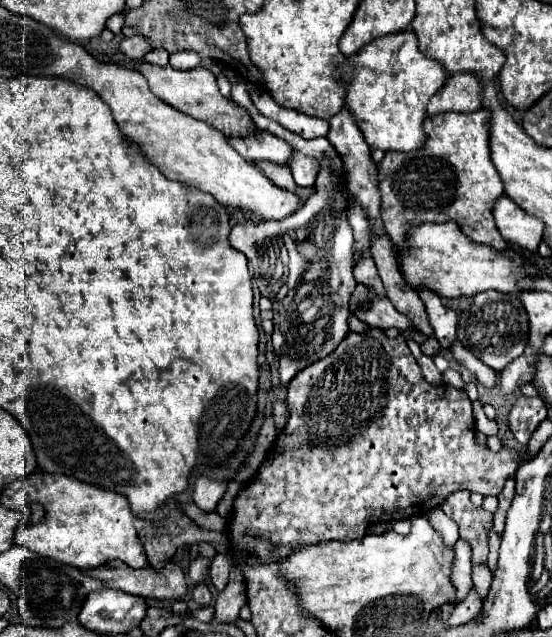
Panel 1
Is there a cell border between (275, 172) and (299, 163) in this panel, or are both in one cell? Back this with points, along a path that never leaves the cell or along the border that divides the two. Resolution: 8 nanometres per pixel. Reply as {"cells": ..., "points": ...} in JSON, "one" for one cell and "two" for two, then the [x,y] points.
{"cells":"two","points":[[289,165],[292,176],[294,177],[294,180],[296,181],[296,184],[298,184],[298,186],[303,187],[303,189],[315,186]]}

